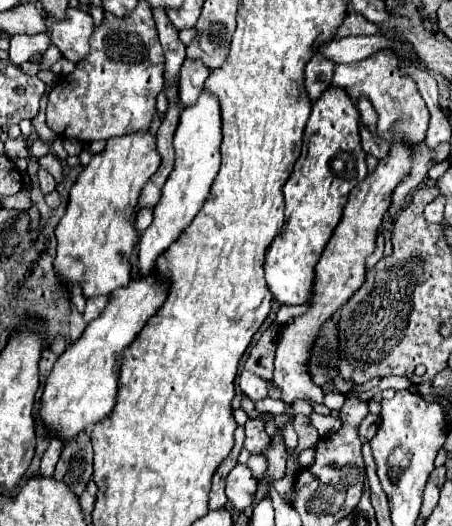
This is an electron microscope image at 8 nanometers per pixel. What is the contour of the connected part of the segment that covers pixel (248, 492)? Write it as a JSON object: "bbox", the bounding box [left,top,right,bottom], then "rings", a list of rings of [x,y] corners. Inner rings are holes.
{"bbox":[225,463,258,510],"rings":[[[238,463],[226,479],[225,494],[236,510],[248,508],[257,491],[258,479],[246,464]]]}

